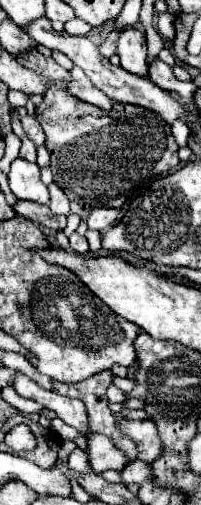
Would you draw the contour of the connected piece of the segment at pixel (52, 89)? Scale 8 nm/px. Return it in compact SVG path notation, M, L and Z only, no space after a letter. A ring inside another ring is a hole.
M30 52L16 60L50 82L44 92L44 102L36 106L36 120L46 134L54 182L66 192L74 212L80 216L100 206L120 208L142 182L170 172L180 164L178 144L170 132L170 124L160 114L122 102L114 102L110 112L100 110L68 92L70 72L52 58Z

